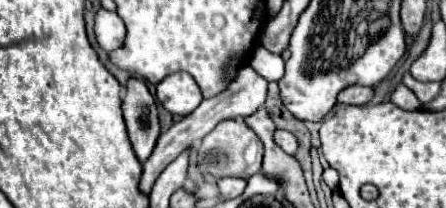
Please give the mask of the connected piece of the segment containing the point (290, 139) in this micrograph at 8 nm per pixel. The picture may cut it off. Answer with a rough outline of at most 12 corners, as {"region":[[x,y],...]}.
{"region":[[275,130],[273,140],[287,154],[295,154],[297,138],[287,130]]}

